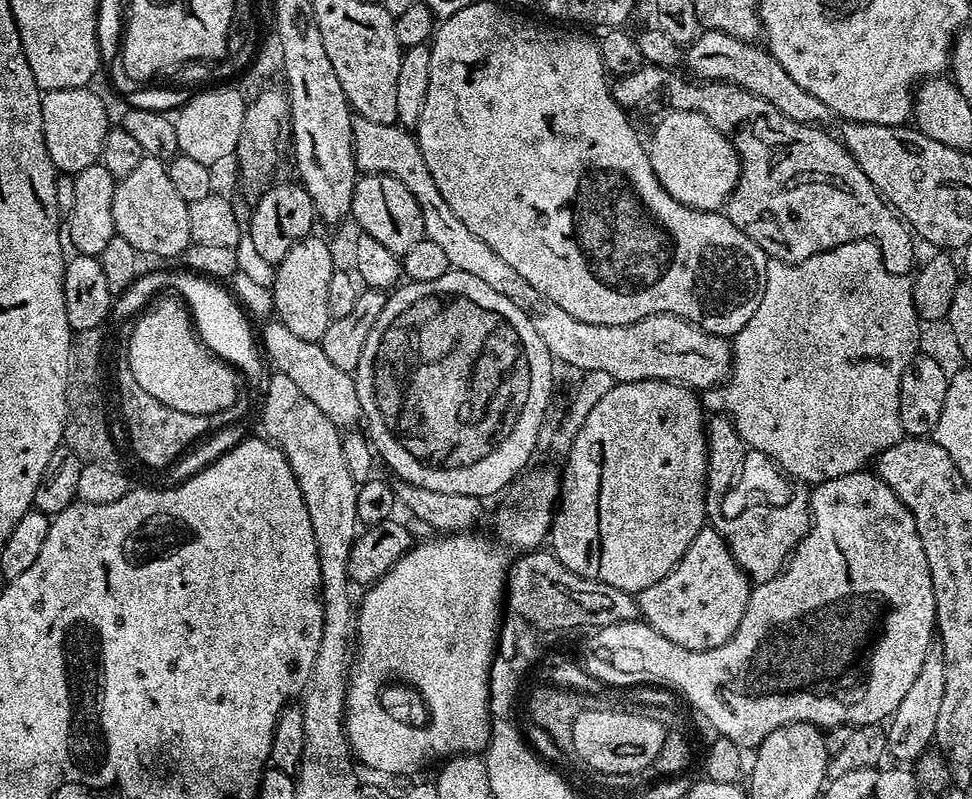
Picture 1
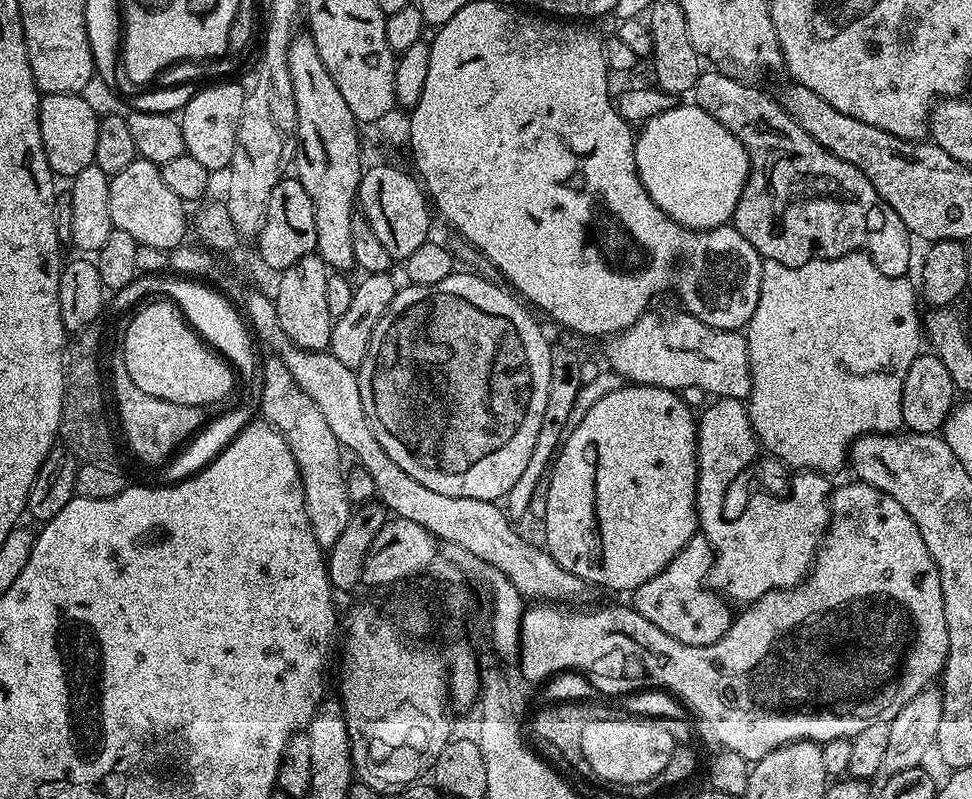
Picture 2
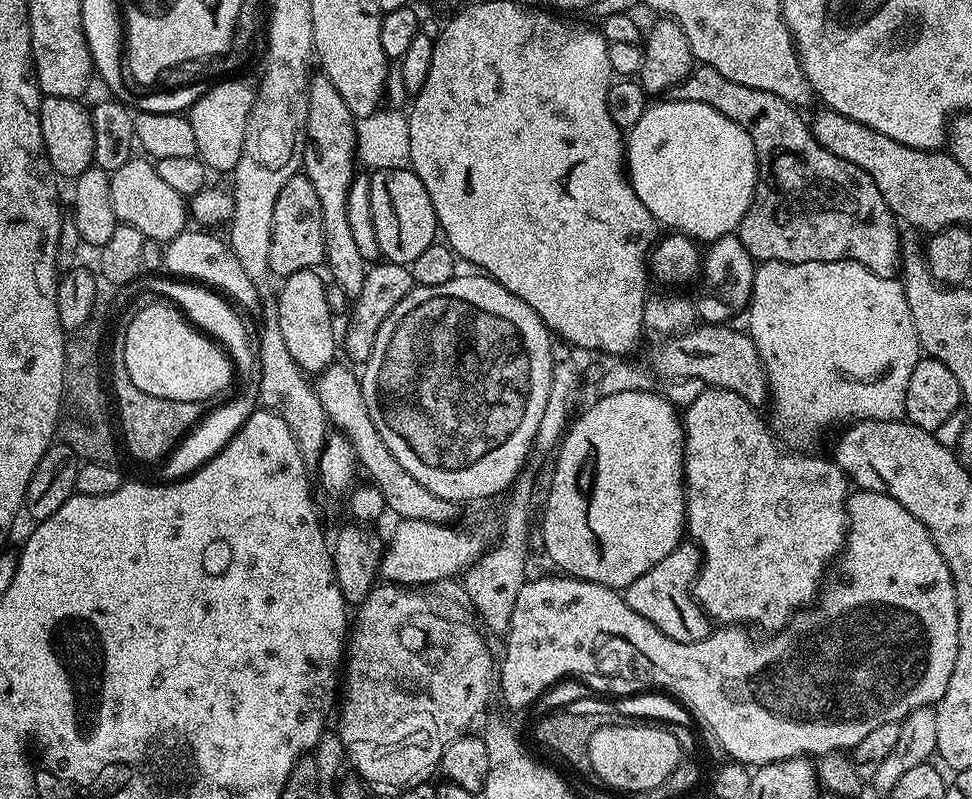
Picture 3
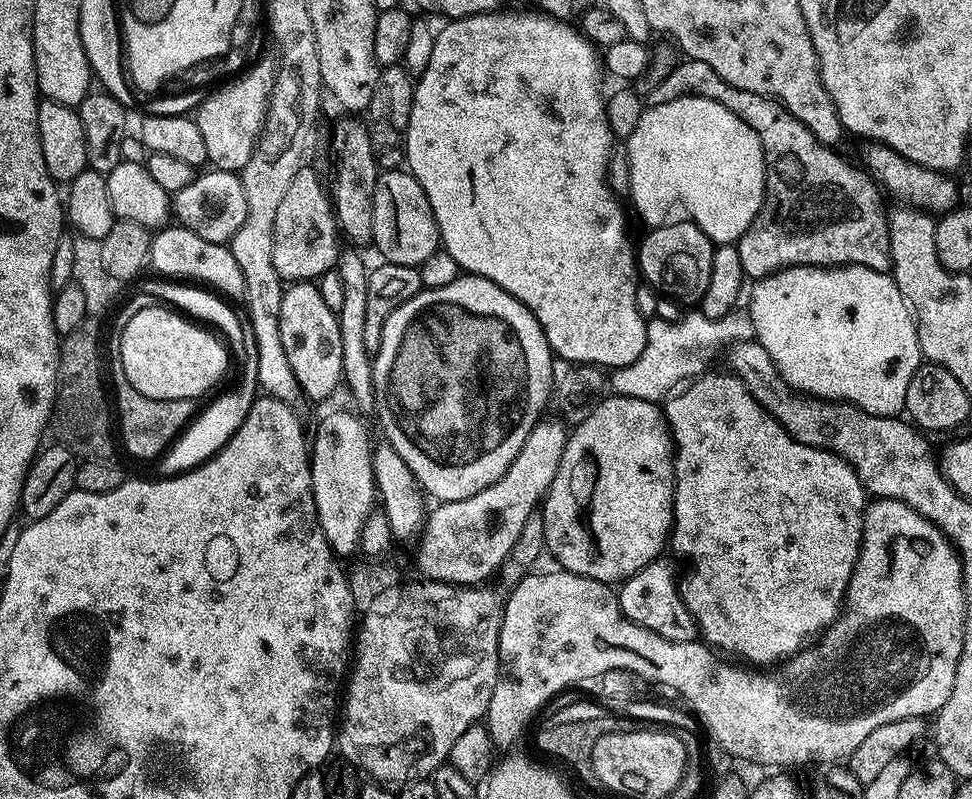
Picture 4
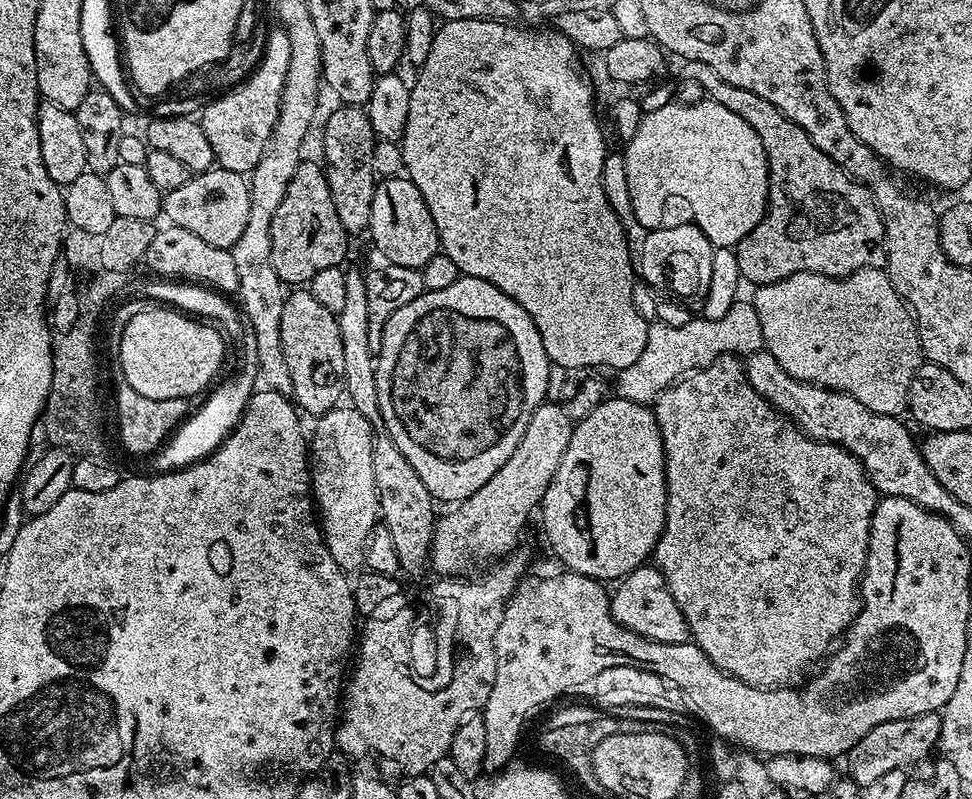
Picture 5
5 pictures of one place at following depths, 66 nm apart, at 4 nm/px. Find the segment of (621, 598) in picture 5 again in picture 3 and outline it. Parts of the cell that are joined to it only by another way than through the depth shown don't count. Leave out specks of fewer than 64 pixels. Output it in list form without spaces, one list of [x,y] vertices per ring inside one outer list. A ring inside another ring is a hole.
[[[681,542],[677,548],[670,550],[658,566],[650,566],[642,578],[634,578],[628,588],[623,589],[625,602],[642,618],[654,622],[666,638],[674,638],[674,642],[698,642],[704,640],[713,631],[713,621],[701,610],[700,604],[692,594],[692,585],[697,572],[700,571],[700,547],[691,542]]]

